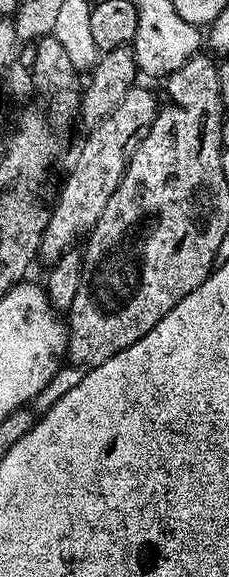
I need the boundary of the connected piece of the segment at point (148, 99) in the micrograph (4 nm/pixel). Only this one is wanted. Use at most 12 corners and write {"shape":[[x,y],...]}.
{"shape":[[128,88],[84,138],[39,247],[54,262],[90,233],[155,121]]}

